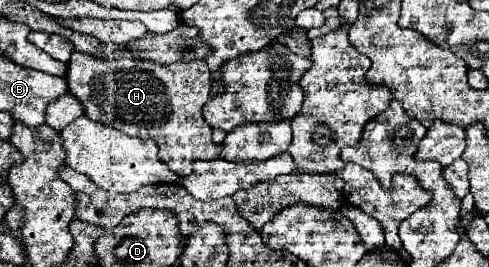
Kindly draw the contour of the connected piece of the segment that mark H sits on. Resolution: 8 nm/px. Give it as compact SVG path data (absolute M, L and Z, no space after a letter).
M72 52L66 80L70 94L80 100L90 120L108 124L128 136L152 138L160 150L158 158L178 176L192 174L196 160L220 158L222 154L224 146L212 140L212 128L202 118L202 106L210 92L206 60L162 66L152 60L112 60Z

